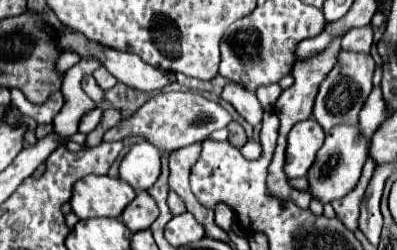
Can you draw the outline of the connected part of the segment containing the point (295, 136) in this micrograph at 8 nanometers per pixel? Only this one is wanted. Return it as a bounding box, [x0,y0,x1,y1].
[285,119,325,179]

